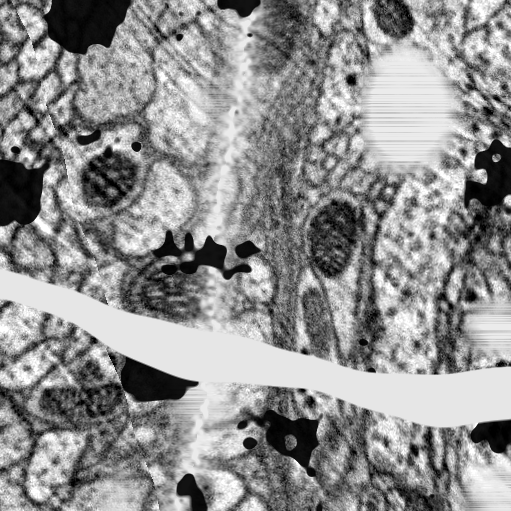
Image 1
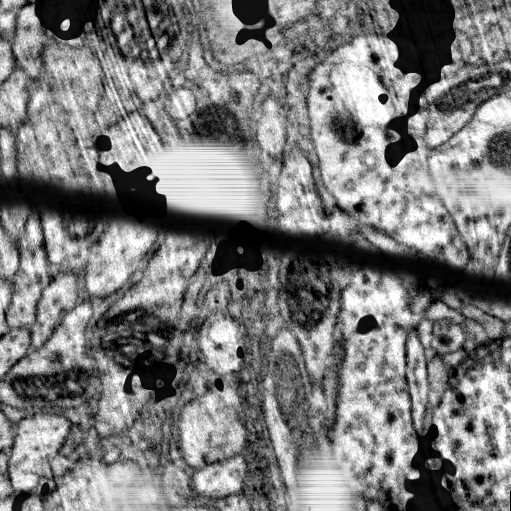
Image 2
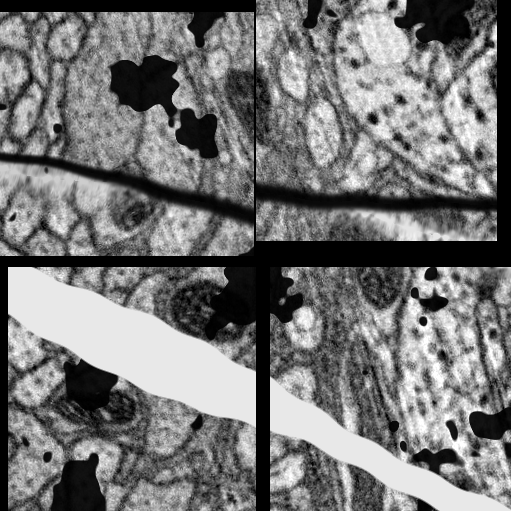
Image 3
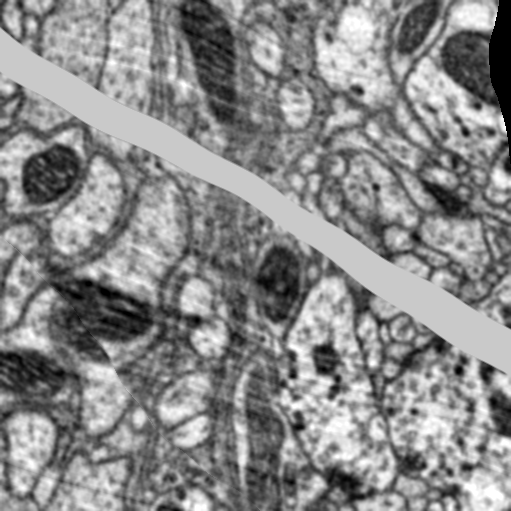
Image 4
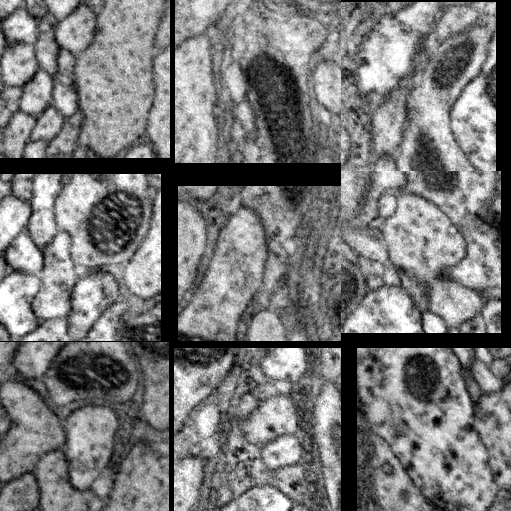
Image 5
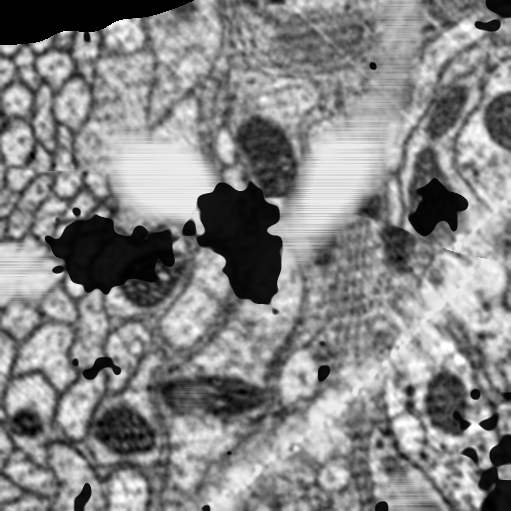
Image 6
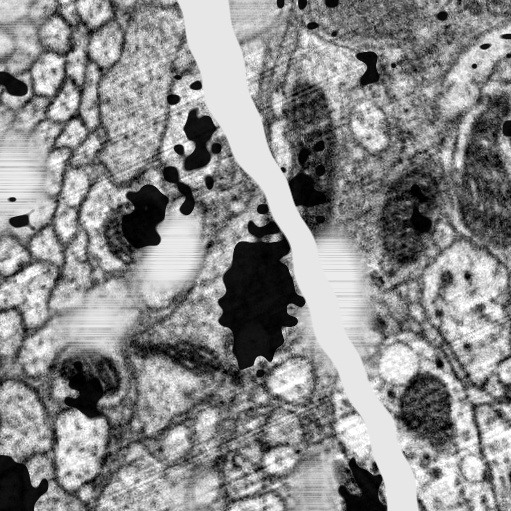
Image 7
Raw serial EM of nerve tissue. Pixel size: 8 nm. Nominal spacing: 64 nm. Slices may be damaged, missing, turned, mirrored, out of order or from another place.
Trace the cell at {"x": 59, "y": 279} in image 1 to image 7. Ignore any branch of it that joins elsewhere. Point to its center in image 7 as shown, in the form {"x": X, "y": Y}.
{"x": 75, "y": 277}

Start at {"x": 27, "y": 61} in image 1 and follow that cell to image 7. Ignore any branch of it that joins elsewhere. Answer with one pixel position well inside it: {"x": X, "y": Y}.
{"x": 48, "y": 73}

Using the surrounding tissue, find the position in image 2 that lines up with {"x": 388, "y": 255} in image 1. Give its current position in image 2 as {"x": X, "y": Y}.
{"x": 361, "y": 308}

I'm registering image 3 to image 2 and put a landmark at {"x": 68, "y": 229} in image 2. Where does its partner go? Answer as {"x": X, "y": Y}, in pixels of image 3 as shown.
{"x": 116, "y": 224}

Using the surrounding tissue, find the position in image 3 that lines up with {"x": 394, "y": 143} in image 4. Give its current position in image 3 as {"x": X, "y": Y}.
{"x": 427, "y": 177}

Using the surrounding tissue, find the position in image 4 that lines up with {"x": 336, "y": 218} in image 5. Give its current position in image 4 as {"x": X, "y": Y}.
{"x": 273, "y": 154}

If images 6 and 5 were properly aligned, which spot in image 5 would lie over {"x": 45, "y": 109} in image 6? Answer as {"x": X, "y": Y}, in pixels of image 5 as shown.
{"x": 54, "y": 32}

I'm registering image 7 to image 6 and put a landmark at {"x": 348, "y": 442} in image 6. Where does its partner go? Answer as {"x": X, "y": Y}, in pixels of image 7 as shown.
{"x": 291, "y": 433}

